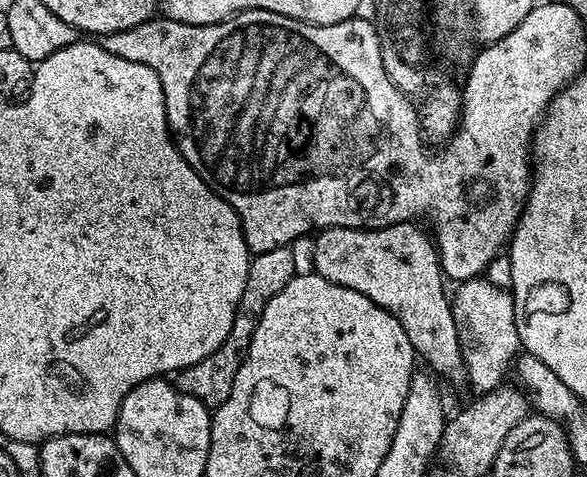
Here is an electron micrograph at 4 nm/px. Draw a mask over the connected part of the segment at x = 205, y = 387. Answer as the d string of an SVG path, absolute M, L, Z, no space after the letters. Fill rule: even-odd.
M289 246L277 247L268 253L254 255L248 269L248 281L244 285L241 310L234 318L234 324L224 345L220 345L220 349L216 349L216 353L204 357L204 361L177 372L176 385L184 393L195 395L205 407L211 409L228 401L228 393L232 393L232 381L236 381L236 373L240 369L242 360L250 351L255 317L262 312L264 305L268 305L268 301L272 301L272 297L276 297L276 293L280 293L280 289L284 289L284 285L288 285L288 281L294 276L293 259ZM246 311L251 311L251 315Z

